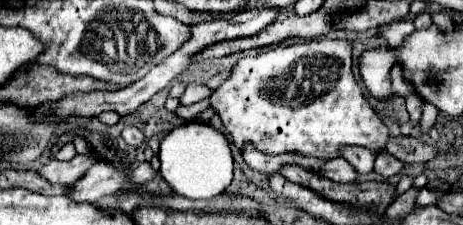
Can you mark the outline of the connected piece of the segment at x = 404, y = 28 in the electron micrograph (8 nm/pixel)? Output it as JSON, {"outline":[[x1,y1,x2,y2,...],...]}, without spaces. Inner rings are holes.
{"outline":[[398,21,398,23,392,23,388,27,388,31,384,33,384,39,390,47,398,49,402,45,402,41,414,31,414,23,412,21]]}

